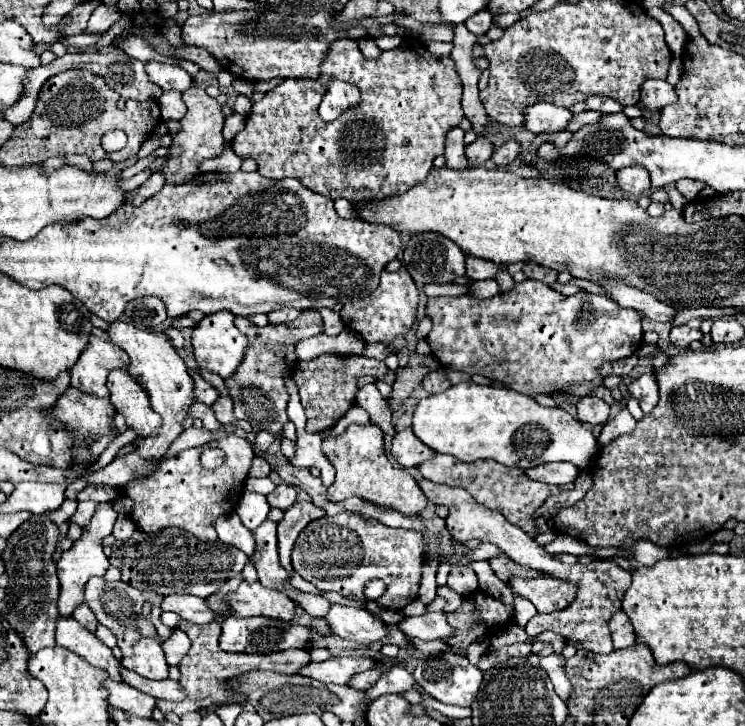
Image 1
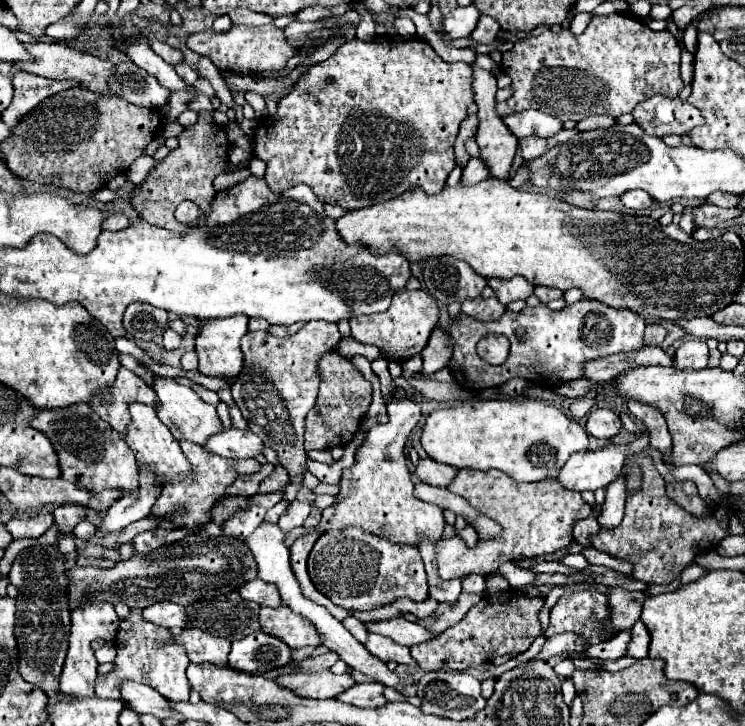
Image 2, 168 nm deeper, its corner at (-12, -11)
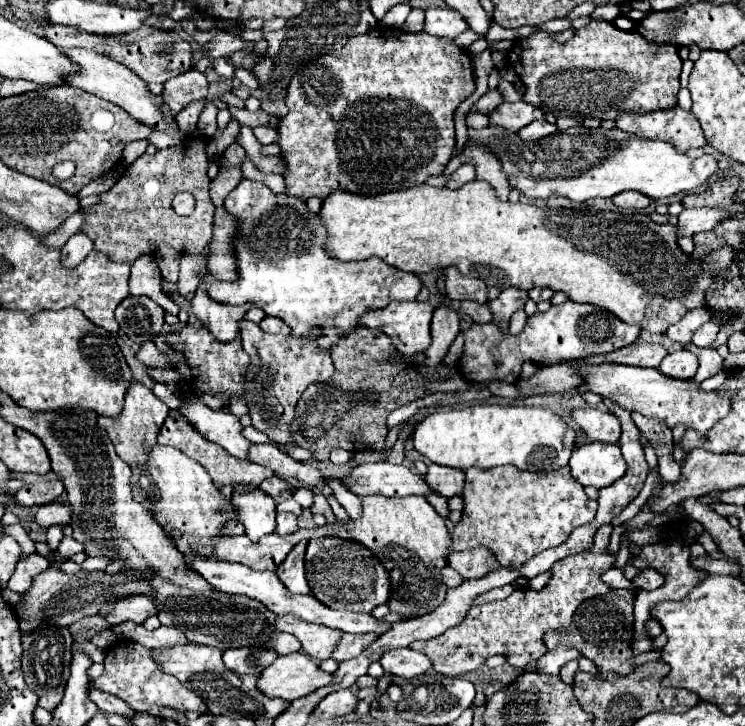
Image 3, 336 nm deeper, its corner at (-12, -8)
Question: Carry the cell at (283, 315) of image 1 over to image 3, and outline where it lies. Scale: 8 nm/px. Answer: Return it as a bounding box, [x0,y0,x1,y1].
[260,316,290,334]

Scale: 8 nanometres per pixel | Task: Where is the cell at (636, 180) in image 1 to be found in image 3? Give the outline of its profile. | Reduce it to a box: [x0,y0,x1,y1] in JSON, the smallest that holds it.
[612,192,652,210]

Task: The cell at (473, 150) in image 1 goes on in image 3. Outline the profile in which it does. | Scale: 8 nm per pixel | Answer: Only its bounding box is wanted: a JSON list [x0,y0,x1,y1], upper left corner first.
[446,164,476,190]

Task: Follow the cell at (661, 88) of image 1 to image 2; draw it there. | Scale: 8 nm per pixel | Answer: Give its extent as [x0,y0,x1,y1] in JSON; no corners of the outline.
[632,95,702,137]

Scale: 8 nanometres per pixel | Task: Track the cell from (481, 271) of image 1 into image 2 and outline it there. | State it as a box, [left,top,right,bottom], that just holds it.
[488,277,534,305]

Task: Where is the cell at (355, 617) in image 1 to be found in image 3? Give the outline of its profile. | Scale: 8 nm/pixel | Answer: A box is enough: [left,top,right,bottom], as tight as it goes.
[380,648,432,680]

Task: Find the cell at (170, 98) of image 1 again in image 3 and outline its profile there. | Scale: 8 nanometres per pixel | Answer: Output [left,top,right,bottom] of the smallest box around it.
[176,100,206,134]

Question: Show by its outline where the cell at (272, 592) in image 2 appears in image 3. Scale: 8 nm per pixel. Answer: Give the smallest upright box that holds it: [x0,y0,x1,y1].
[192,558,390,634]

